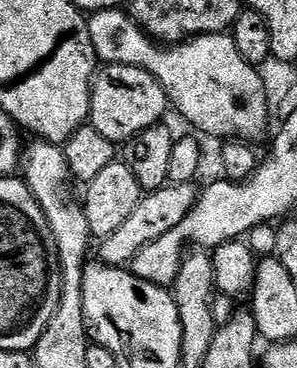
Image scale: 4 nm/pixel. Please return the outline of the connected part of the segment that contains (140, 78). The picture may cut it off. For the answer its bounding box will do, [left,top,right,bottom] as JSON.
[89,65,169,144]

